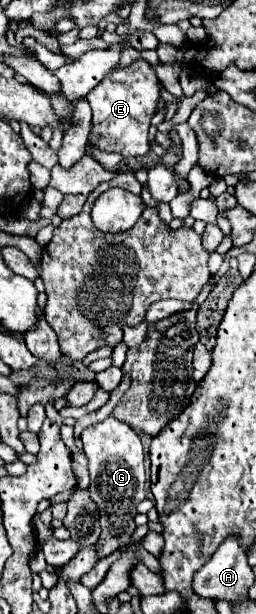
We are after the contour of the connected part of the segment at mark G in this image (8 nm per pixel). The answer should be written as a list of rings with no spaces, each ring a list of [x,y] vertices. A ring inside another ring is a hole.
[[[106,418],[102,424],[92,424],[82,432],[84,454],[88,456],[90,466],[90,498],[96,502],[100,512],[100,540],[98,540],[98,558],[110,556],[112,552],[126,548],[132,542],[136,530],[136,506],[146,496],[146,476],[144,476],[144,450],[140,436],[124,422],[116,418]]]

